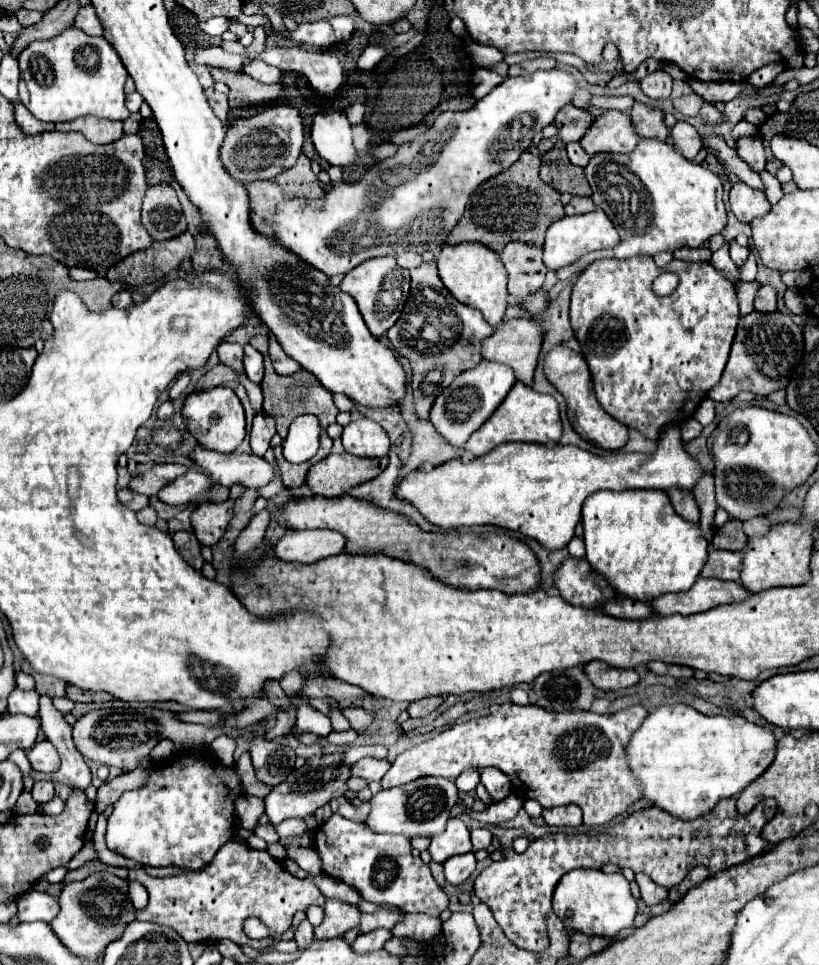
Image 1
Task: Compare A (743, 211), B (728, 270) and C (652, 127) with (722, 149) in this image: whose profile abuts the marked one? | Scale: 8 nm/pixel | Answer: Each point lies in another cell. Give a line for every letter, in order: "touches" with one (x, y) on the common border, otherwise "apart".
A: touches (750, 186)
B: apart
C: apart

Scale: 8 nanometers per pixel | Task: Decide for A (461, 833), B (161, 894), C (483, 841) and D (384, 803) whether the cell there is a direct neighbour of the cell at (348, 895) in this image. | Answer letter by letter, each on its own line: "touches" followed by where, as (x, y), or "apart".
A: apart
B: touches (318, 887)
C: apart
D: apart

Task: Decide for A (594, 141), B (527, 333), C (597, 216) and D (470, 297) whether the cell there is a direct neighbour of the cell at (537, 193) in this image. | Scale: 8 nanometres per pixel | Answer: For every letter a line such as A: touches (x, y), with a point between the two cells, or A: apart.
A: apart
B: apart
C: touches (548, 228)
D: touches (478, 243)

